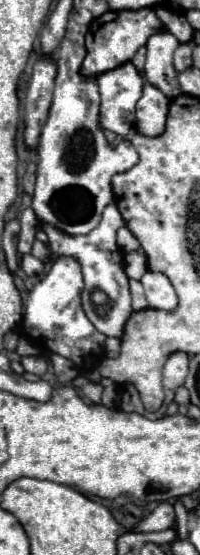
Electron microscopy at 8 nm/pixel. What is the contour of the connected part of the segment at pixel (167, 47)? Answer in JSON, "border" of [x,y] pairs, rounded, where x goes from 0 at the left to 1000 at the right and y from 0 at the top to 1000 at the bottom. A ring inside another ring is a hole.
{"border":[[[815,47],[785,61],[745,65],[735,86],[735,112],[725,112],[725,144],[795,162],[835,177],[875,177],[905,169],[885,130],[865,123],[865,94],[885,90],[895,72]]]}

